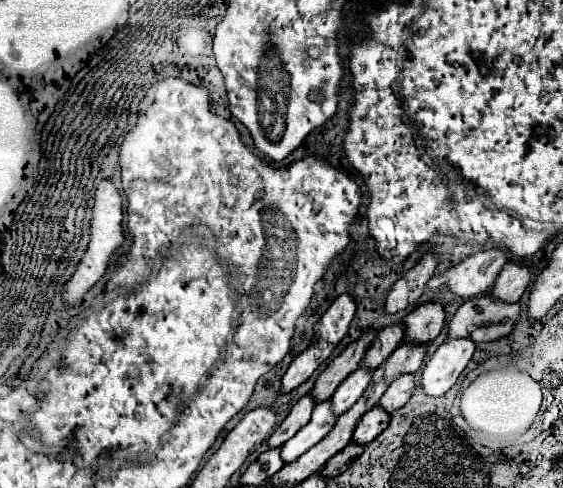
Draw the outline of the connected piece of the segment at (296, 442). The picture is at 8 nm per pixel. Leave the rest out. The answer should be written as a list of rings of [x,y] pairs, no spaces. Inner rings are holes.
[[[331,399],[321,401],[315,405],[315,411],[311,415],[311,421],[301,427],[283,447],[281,447],[281,457],[285,463],[291,463],[299,459],[303,453],[307,453],[313,445],[317,445],[337,423],[337,415],[333,415],[333,405]]]

